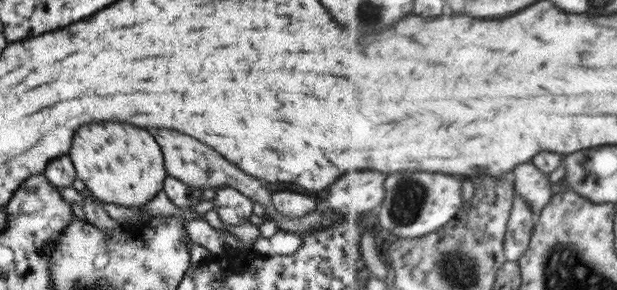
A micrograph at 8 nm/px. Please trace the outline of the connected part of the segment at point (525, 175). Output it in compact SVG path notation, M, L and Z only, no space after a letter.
M533 162L520 165L511 175L517 183L517 193L523 195L532 209L541 215L555 196L550 175L541 171Z

